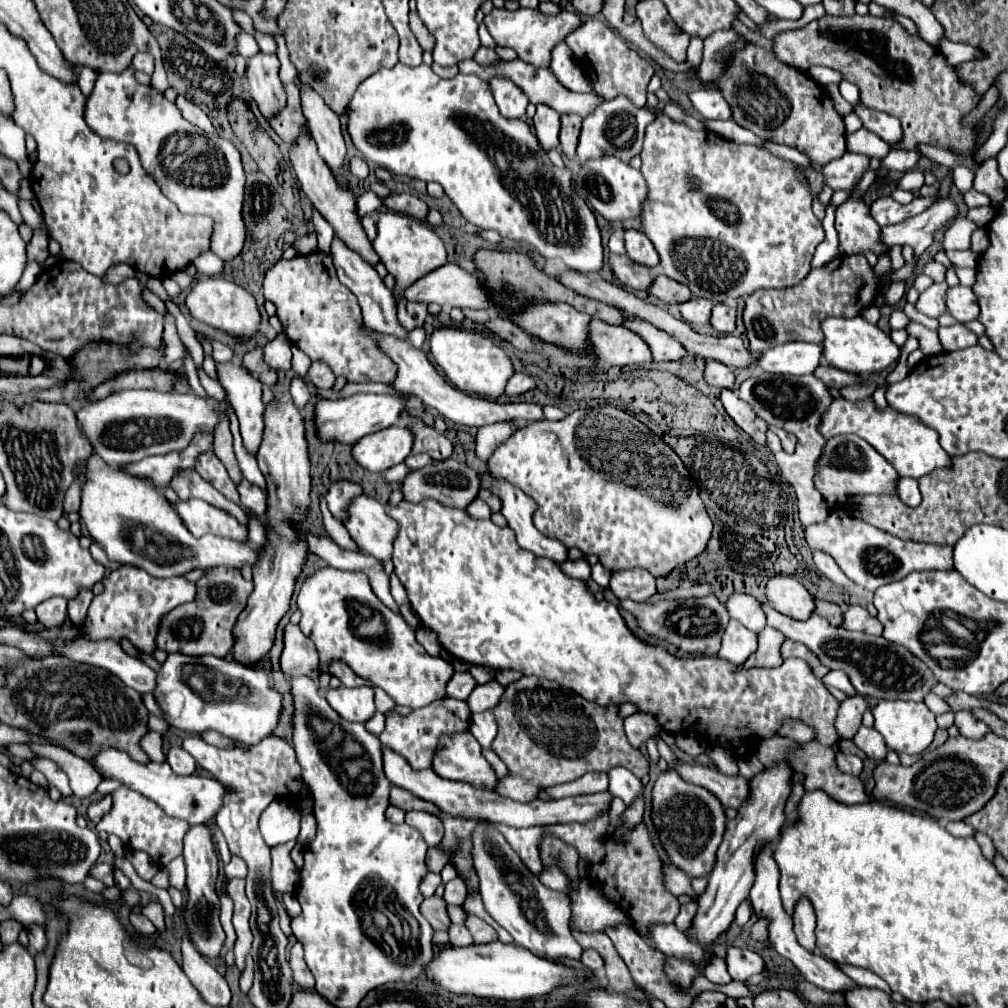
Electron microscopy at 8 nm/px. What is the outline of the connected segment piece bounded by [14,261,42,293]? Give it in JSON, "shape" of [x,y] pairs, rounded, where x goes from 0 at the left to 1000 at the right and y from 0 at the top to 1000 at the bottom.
{"shape":[[[35,259],[28,260],[14,291],[29,287],[35,281],[39,271],[42,271],[40,264]]]}

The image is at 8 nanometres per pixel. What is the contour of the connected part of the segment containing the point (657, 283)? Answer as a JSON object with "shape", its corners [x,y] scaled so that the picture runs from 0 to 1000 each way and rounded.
{"shape":[[[657,271],[649,275],[643,289],[657,301],[679,301],[681,297],[685,297],[685,289],[681,289],[681,285],[677,285],[675,281],[669,281],[667,277],[661,277],[661,273]]]}

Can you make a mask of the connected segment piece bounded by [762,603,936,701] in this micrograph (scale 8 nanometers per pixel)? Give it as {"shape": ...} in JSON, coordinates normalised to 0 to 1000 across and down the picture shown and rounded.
{"shape":[[[756,598],[756,606],[760,608],[762,620],[772,624],[778,630],[778,634],[800,640],[821,664],[837,666],[853,689],[869,693],[893,691],[897,695],[899,693],[915,695],[917,689],[923,686],[923,682],[929,678],[927,670],[923,670],[923,664],[911,652],[903,650],[897,642],[887,642],[885,638],[879,638],[879,634],[875,632],[839,626],[835,622],[825,622],[823,618],[819,618],[819,614],[812,610],[804,610],[804,614],[800,616],[790,616],[768,606],[762,598]]]}

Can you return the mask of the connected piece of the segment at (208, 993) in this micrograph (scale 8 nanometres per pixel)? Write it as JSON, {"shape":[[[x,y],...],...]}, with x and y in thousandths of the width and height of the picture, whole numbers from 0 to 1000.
{"shape":[[[181,932],[181,961],[188,975],[196,981],[202,995],[210,999],[226,999],[228,981],[224,971],[196,945],[196,941],[188,936],[188,932]]]}

